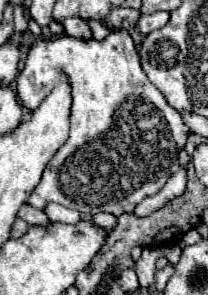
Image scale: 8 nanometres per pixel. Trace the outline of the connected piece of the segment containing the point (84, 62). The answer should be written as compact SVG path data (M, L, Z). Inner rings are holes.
M110 29L102 41L94 37L84 39L70 35L54 35L50 39L36 41L28 51L24 71L16 79L20 103L28 109L36 109L36 105L40 105L40 101L56 85L60 71L64 71L72 83L74 101L70 113L70 137L44 169L44 175L28 203L42 209L46 203L54 201L68 209L76 209L82 215L106 211L120 217L122 213L134 211L144 197L156 195L178 171L178 153L186 147L190 127L184 123L182 115L166 103L164 95L148 81L140 67L140 55L126 29Z

